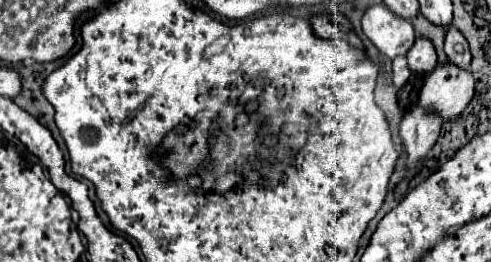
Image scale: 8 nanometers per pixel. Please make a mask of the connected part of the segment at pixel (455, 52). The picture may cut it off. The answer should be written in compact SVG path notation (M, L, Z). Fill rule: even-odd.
M449 27L447 35L445 35L445 53L449 57L451 63L467 69L471 65L471 53L469 53L469 45L467 39L463 37L463 33L457 27Z

